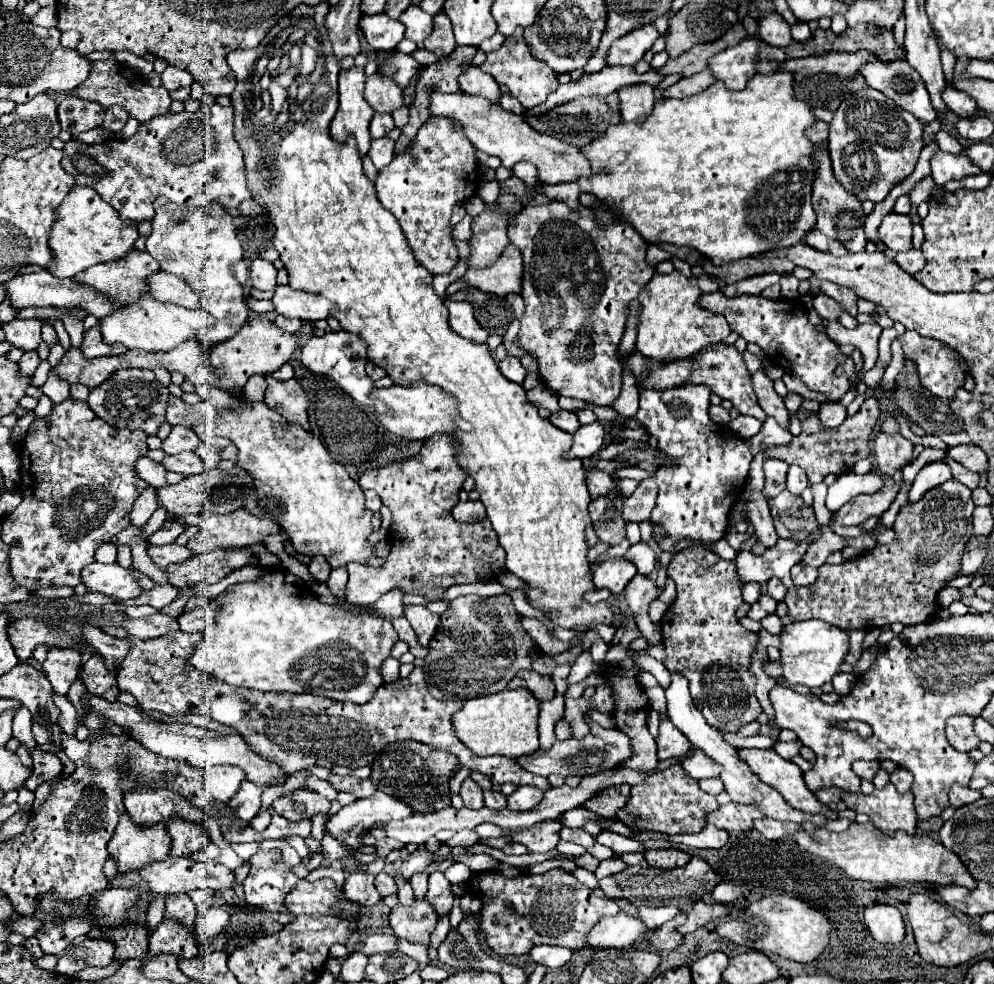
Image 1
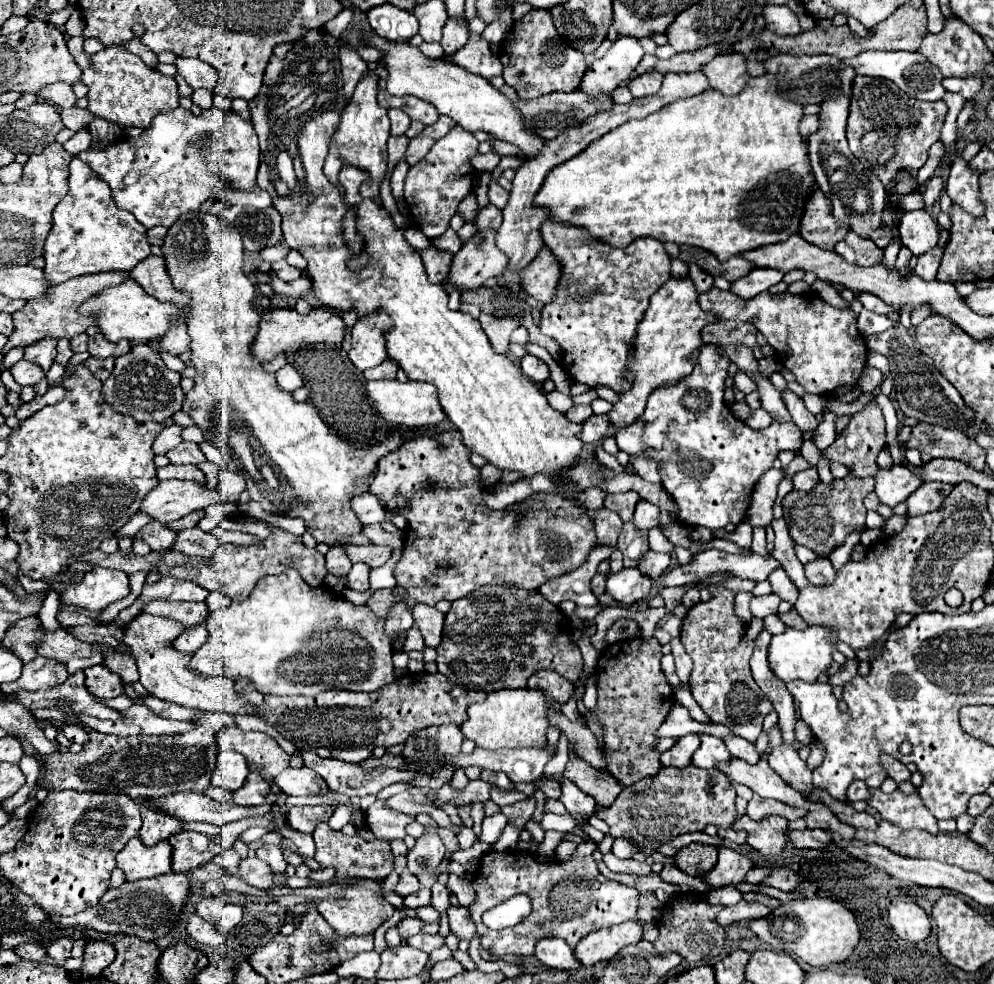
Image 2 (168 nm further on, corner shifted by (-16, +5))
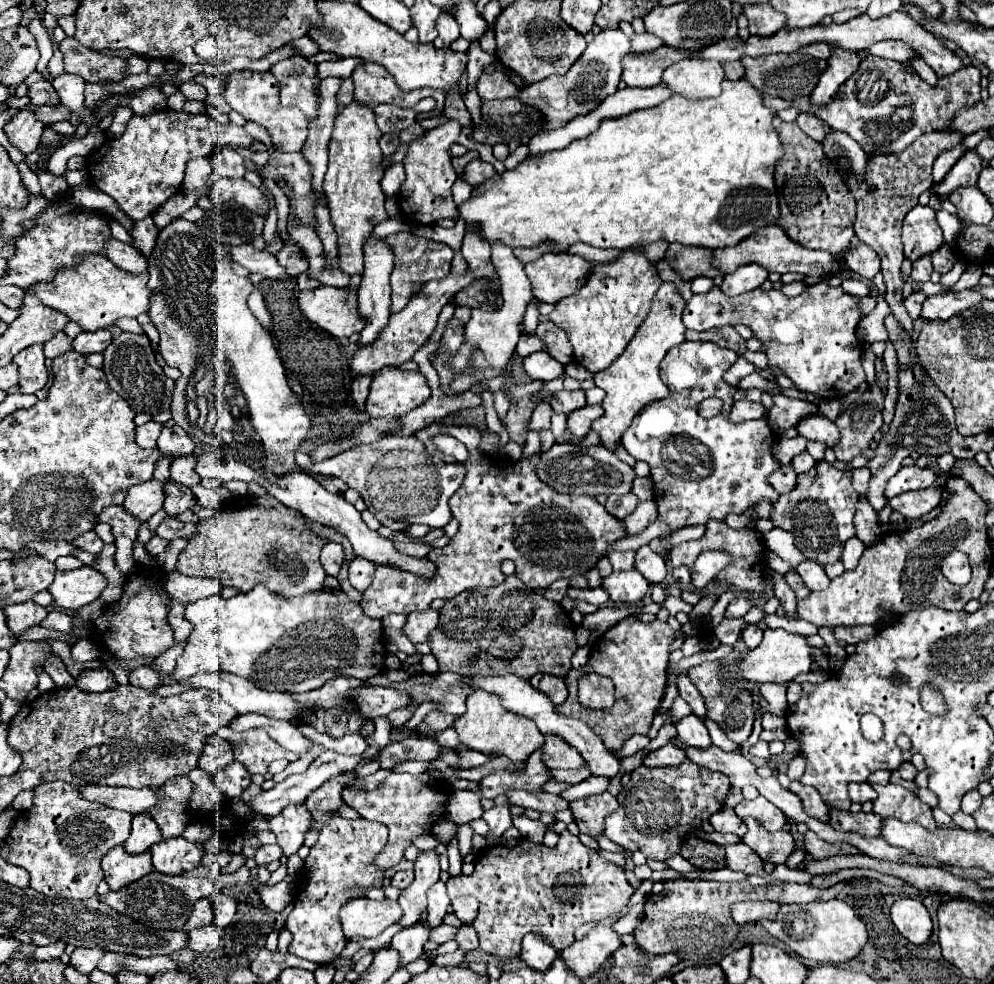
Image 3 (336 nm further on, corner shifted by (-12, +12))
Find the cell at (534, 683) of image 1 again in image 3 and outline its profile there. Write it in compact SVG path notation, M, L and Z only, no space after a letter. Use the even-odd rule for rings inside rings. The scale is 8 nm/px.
M536 673L530 679L530 685L536 687L536 689L540 689L540 691L544 691L552 699L552 703L556 703L556 705L564 703L564 699L568 697L568 689L564 685L564 679L552 677L548 673Z

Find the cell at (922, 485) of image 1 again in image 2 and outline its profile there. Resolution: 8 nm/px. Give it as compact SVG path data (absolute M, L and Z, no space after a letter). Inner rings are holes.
M928 482L922 484L908 500L908 516L922 516L928 512L934 512L942 506L944 498L952 492L952 484L944 484L944 482Z

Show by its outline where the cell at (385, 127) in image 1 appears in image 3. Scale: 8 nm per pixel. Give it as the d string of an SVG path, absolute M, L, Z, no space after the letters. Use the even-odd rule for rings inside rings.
M378 105L374 113L376 113L376 123L382 133L400 133L402 129L410 127L416 121L414 109L402 109L394 105Z

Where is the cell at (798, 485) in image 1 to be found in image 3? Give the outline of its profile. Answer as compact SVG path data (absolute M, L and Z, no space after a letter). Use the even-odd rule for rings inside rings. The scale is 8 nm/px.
M792 463L780 467L776 473L772 473L772 477L768 477L768 483L778 493L790 493L796 487L796 481L798 481L798 473L794 471L794 465Z

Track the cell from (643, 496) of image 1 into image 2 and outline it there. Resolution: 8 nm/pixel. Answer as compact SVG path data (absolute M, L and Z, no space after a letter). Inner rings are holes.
M640 500L638 506L636 506L632 522L634 522L636 530L640 530L640 532L642 530L652 530L660 524L660 510L654 504L650 504L646 500Z

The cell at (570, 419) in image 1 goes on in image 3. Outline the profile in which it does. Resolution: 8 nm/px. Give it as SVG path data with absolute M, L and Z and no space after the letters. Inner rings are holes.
M582 389L578 391L558 391L552 399L550 399L550 405L556 413L572 413L576 409L582 409L586 405L586 395Z

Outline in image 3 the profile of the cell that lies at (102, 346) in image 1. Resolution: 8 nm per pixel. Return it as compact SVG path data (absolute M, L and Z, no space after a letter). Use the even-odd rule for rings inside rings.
M82 331L74 339L72 347L74 347L74 351L78 351L82 355L90 355L90 353L102 353L110 343L112 343L112 333L110 331L96 331L96 333Z

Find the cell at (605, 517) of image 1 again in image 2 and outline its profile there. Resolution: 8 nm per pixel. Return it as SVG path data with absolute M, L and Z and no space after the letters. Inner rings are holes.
M626 522L618 538L618 550L624 554L624 568L636 568L638 560L648 552L648 534L636 532L634 524Z

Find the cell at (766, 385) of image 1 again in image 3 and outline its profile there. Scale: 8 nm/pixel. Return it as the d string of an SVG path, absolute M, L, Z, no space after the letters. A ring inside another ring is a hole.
M812 413L812 417L804 417L804 421L800 421L800 425L796 425L796 429L800 435L804 435L812 441L824 441L828 447L834 447L840 439L836 425L822 413Z

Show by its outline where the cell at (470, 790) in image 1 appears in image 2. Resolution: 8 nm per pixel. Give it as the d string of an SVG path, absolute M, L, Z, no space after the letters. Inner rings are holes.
M492 788L492 800L498 804L498 806L506 806L506 804L514 804L514 802L518 802L518 800L524 800L524 798L528 798L526 794L522 794L522 792L518 792L518 790L504 790L504 788Z

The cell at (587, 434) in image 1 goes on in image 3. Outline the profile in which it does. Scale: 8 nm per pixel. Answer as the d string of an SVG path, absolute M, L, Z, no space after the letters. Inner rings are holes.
M586 405L582 409L576 409L568 415L568 431L574 437L582 439L590 431L592 423L602 415L604 415L604 409L600 405Z

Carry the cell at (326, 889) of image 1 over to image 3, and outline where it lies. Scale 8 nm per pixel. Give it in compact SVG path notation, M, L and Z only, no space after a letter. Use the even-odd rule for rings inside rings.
M352 899L346 901L340 907L340 923L344 929L344 935L350 937L378 937L388 925L398 923L402 917L402 909L398 901L384 899L384 901L372 901L372 899Z

